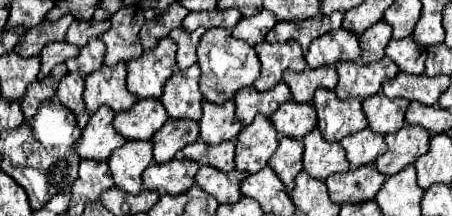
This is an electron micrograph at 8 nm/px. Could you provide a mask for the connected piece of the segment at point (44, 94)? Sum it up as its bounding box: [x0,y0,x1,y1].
[22,63,68,119]

